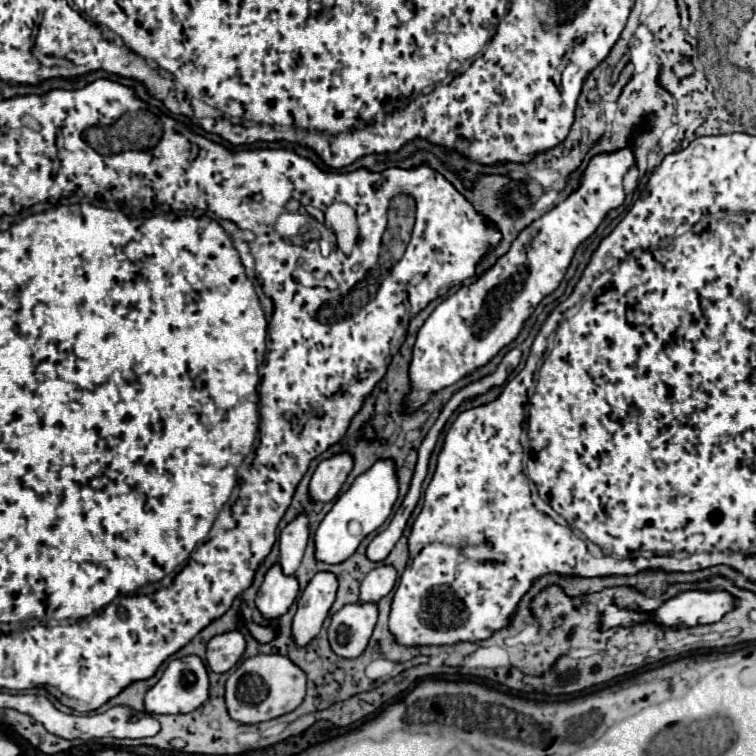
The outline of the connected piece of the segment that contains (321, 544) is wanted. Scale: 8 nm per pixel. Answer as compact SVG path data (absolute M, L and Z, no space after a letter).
M383 458L377 460L367 472L355 478L355 482L349 486L347 492L343 492L333 508L325 514L321 520L317 532L315 532L315 556L321 562L327 564L339 564L347 560L359 546L359 542L375 532L391 514L393 504L397 500L399 492L399 482L397 482L397 472L395 472L395 462L393 458Z

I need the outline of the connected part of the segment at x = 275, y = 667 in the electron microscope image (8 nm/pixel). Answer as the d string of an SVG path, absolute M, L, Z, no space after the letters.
M257 654L247 658L235 668L225 684L225 702L233 720L241 724L259 724L273 720L287 712L293 712L305 698L307 676L293 664L287 656L281 654Z

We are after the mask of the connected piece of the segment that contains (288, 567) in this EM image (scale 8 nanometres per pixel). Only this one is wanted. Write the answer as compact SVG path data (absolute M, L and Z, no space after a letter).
M297 514L295 520L291 520L279 536L281 544L281 566L285 574L295 574L297 566L301 564L305 546L309 540L309 516L307 514Z

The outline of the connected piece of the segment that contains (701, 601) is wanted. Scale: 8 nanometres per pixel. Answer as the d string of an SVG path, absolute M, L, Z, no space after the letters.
M685 592L653 612L653 618L667 628L713 624L731 608L733 598L727 592Z

